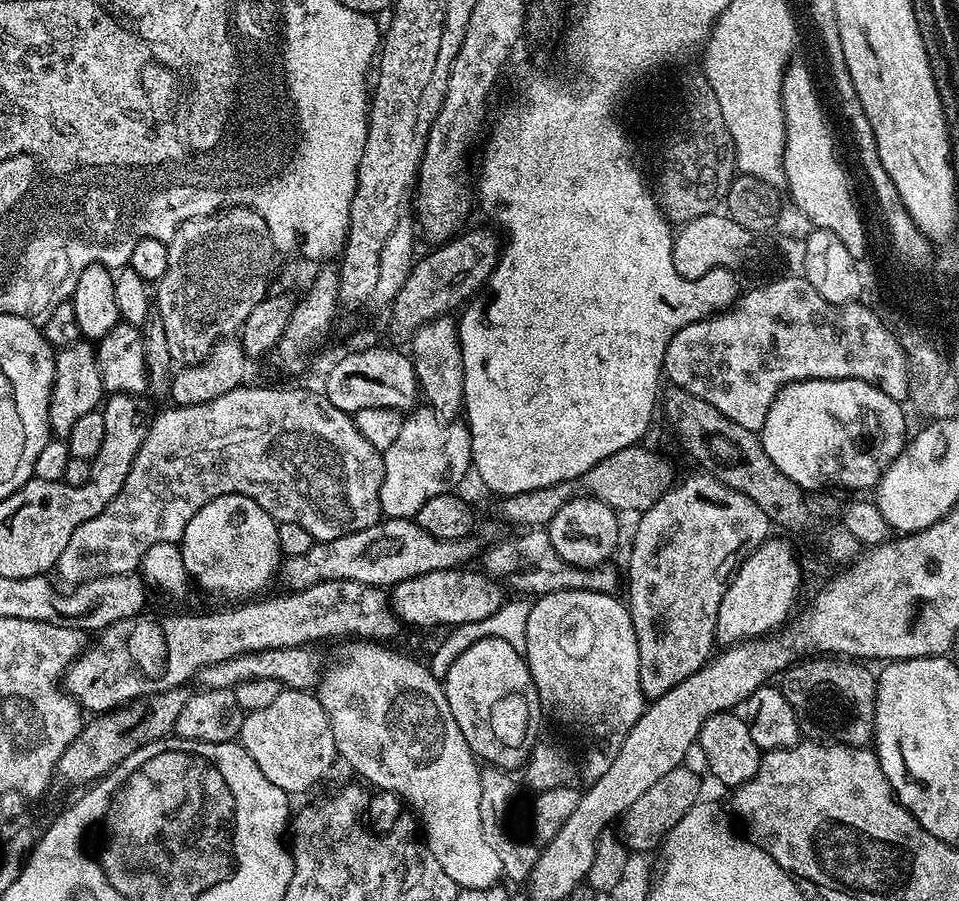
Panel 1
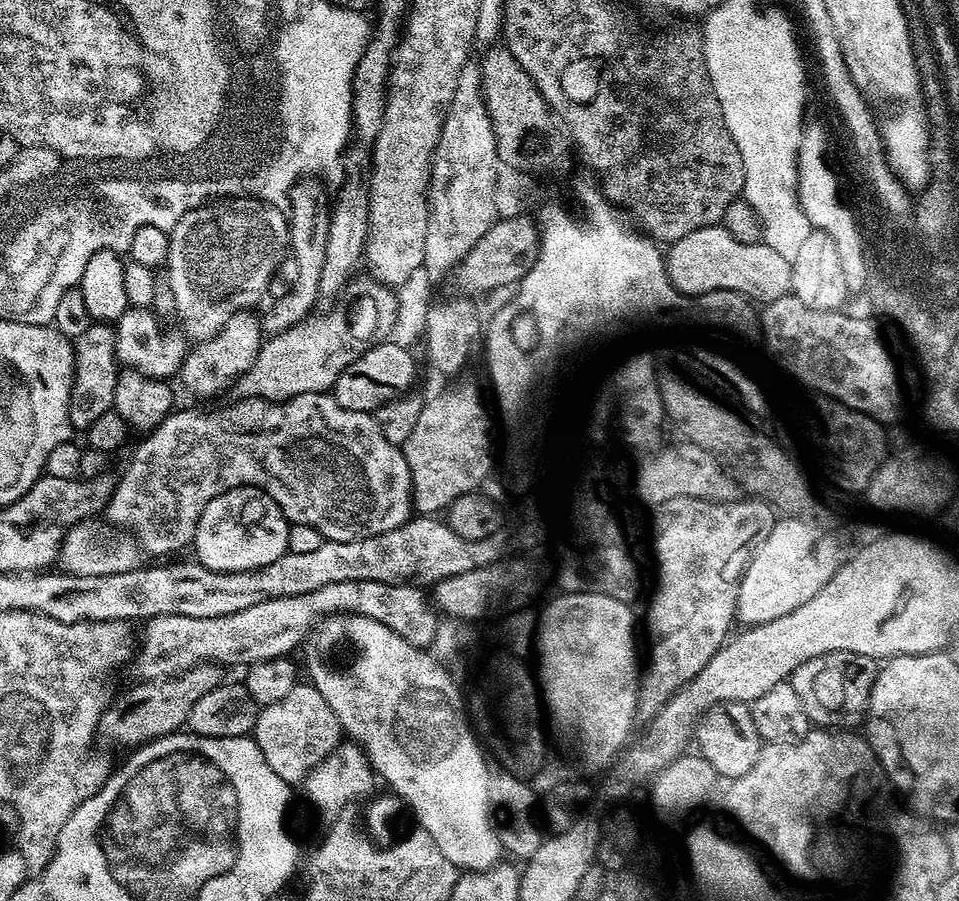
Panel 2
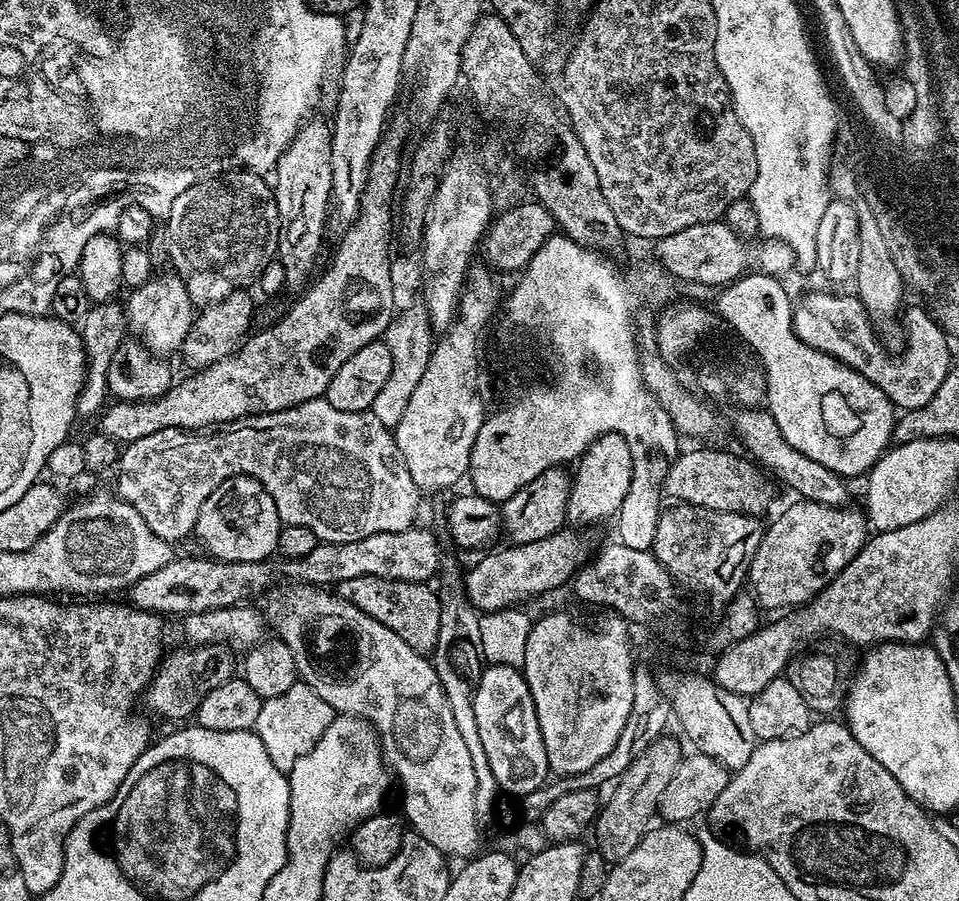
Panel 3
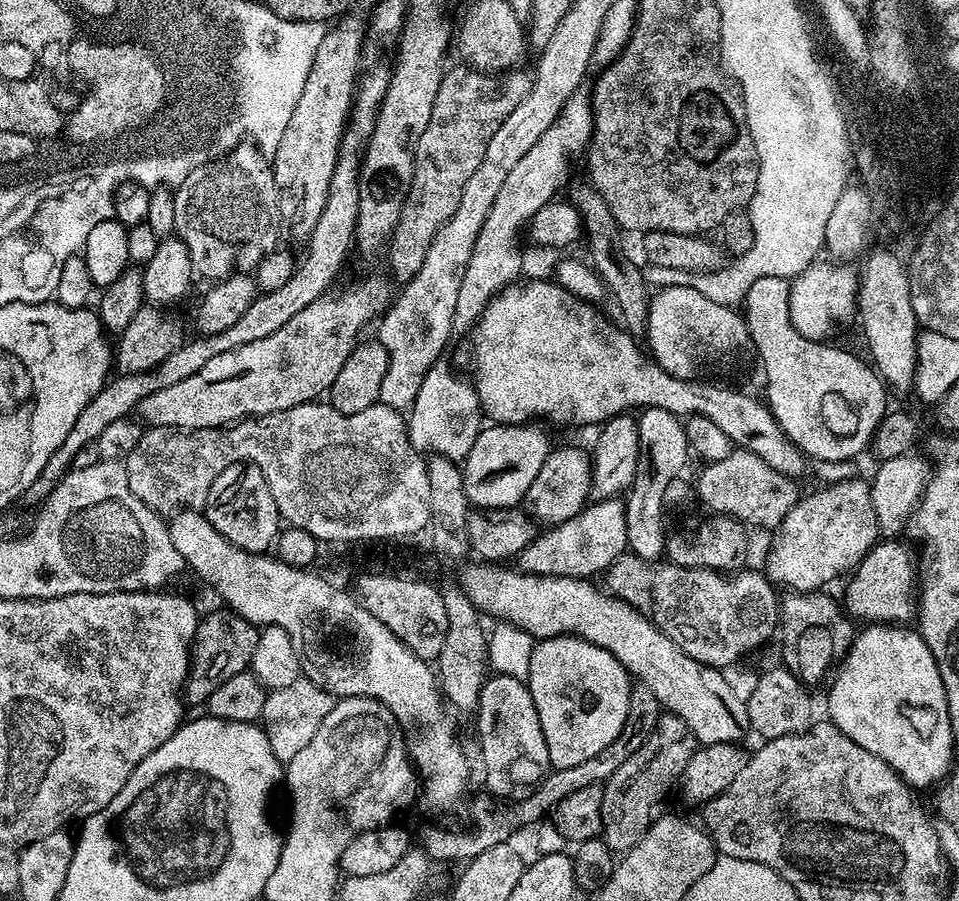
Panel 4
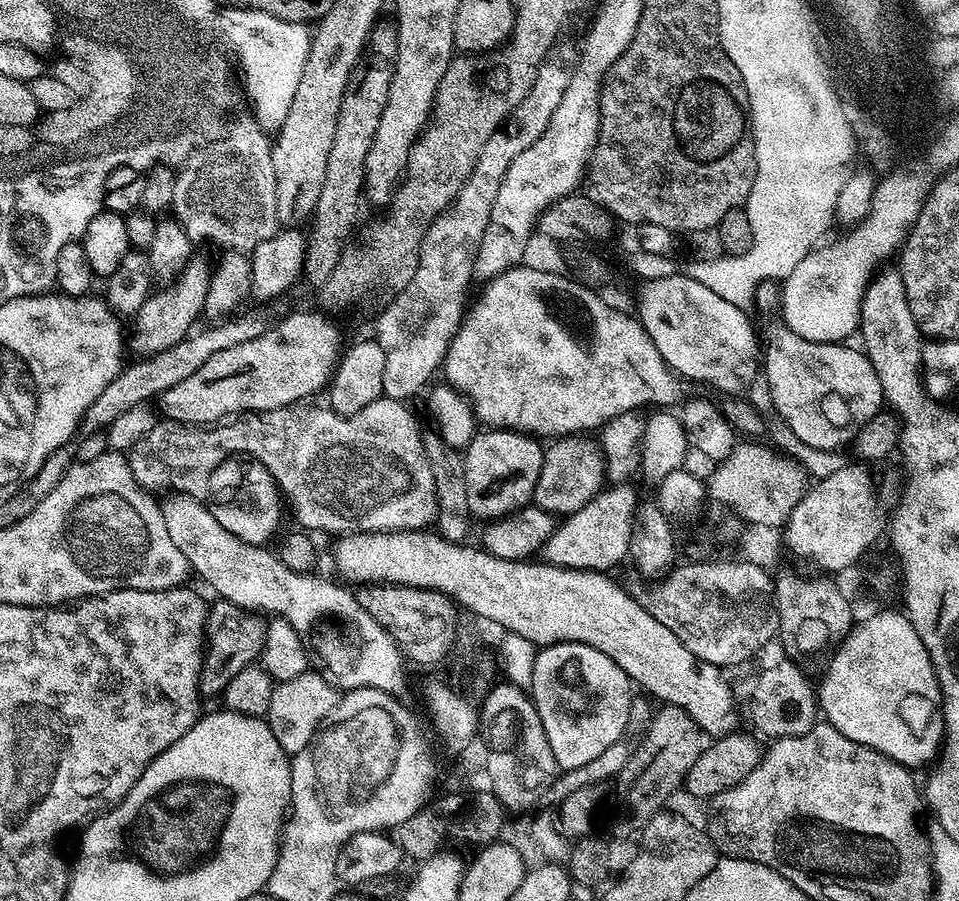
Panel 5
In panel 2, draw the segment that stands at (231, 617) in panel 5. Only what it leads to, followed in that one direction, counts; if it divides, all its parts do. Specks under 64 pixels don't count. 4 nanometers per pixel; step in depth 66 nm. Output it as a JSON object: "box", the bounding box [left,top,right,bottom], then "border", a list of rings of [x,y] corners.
{"box":[96,662,222,750],"border":[[[211,662],[199,664],[186,670],[181,676],[171,676],[168,680],[140,680],[129,692],[113,699],[96,727],[97,737],[108,744],[117,744],[120,748],[135,750],[141,744],[149,744],[163,736],[179,732],[187,725],[188,715],[194,702],[202,694],[210,694],[222,683],[221,665]]]}

